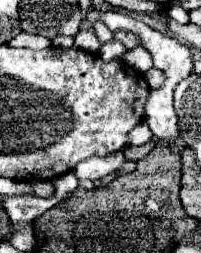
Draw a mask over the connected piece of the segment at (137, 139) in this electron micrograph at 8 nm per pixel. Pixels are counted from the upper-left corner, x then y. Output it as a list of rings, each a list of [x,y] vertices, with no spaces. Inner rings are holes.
[[[140,122],[140,126],[136,126],[136,128],[130,130],[130,144],[132,146],[146,144],[150,138],[152,138],[152,132],[150,132],[150,128],[148,128],[146,122]]]

